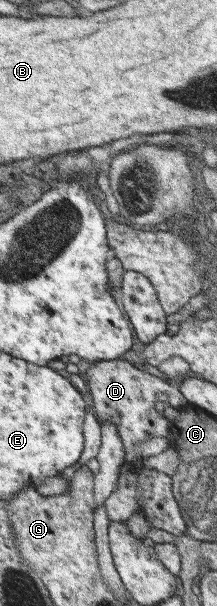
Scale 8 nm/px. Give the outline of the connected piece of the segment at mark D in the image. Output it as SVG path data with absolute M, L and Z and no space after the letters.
M121 359L91 363L85 373L85 380L88 383L87 396L92 401L92 413L95 418L110 422L116 427L116 432L123 444L126 463L138 465L139 459L136 458L134 444L148 440L152 436L160 438L168 436L168 422L154 408L156 394L168 390L168 382L164 382L162 378L150 376L146 372L140 372L130 362Z

